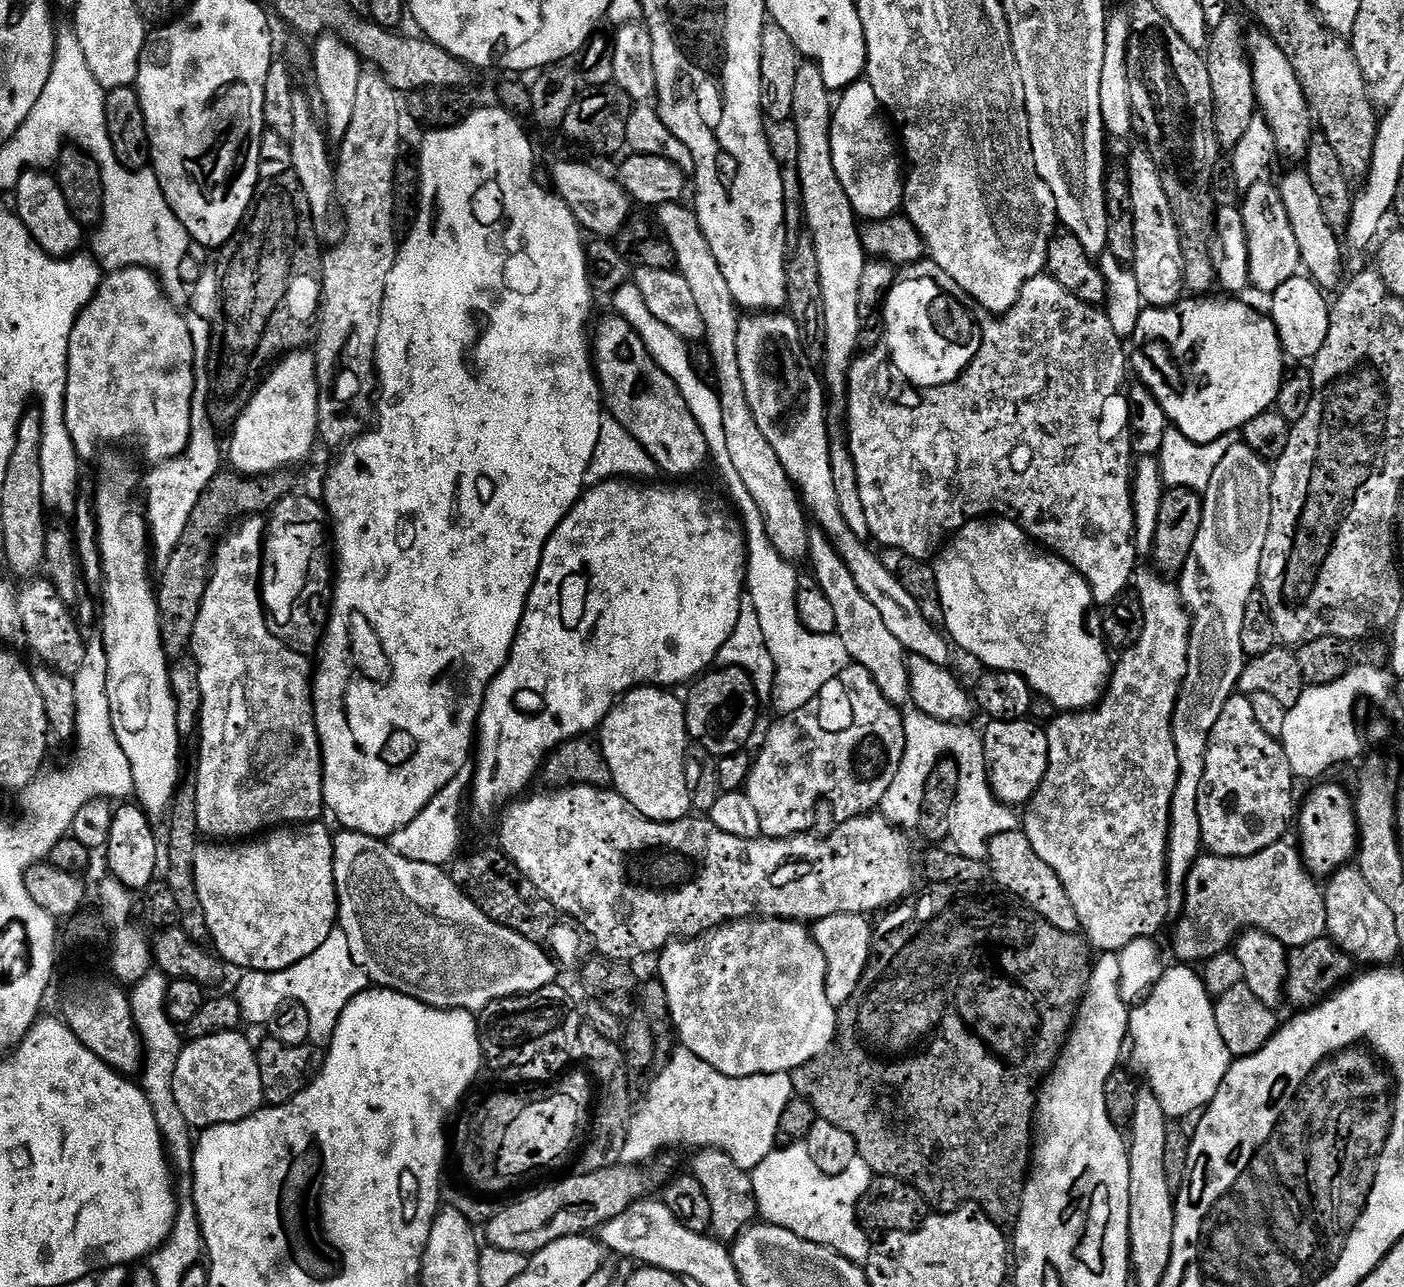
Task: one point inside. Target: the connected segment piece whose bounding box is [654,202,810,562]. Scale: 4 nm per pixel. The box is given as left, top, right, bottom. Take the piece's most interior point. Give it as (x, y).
(773, 491)

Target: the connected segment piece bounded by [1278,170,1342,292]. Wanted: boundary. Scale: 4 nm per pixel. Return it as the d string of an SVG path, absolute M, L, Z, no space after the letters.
M1302 170L1286 175L1281 182L1278 182L1278 189L1298 242L1301 265L1320 288L1326 292L1331 292L1340 284L1338 276L1342 270L1340 264L1341 241L1339 235L1326 222L1320 205L1320 198L1317 197L1309 178Z

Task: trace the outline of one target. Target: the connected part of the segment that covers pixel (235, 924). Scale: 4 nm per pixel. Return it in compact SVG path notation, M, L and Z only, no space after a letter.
M313 822L295 826L280 826L269 831L263 838L256 838L251 842L204 842L200 844L200 849L196 855L198 898L202 902L202 910L206 910L206 926L208 927L211 943L216 943L217 949L215 948L215 951L225 965L231 966L233 964L234 967L240 968L239 970L247 971L282 971L298 962L302 962L304 958L312 955L325 942L338 924L334 858L332 857L333 839L333 833L331 831L328 833L328 828L324 825L324 822Z

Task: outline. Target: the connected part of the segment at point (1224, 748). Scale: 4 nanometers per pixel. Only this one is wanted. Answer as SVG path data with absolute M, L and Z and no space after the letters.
M1237 694L1229 698L1226 706L1222 706L1222 718L1218 718L1218 726L1214 726L1214 730L1210 734L1210 742L1206 750L1206 762L1204 763L1204 773L1202 774L1202 786L1198 790L1198 822L1202 826L1201 845L1211 855L1229 856L1230 858L1242 858L1243 856L1253 856L1262 850L1266 850L1266 846L1274 846L1281 843L1285 839L1284 836L1288 832L1288 827L1294 824L1294 804L1292 808L1292 784L1294 785L1294 777L1290 770L1290 762L1286 758L1286 750L1280 744L1279 739L1270 734L1266 734L1266 730L1262 730L1262 726L1258 726L1258 718L1254 718L1254 706L1251 699L1243 694Z

